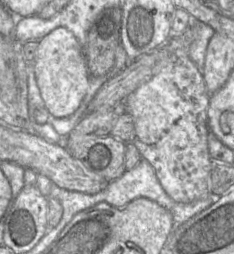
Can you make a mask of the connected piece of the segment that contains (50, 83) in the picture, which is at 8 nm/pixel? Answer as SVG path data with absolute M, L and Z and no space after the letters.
M58 27L39 40L34 66L37 85L48 112L55 118L72 115L87 92L90 77L84 48L75 35L66 27Z

